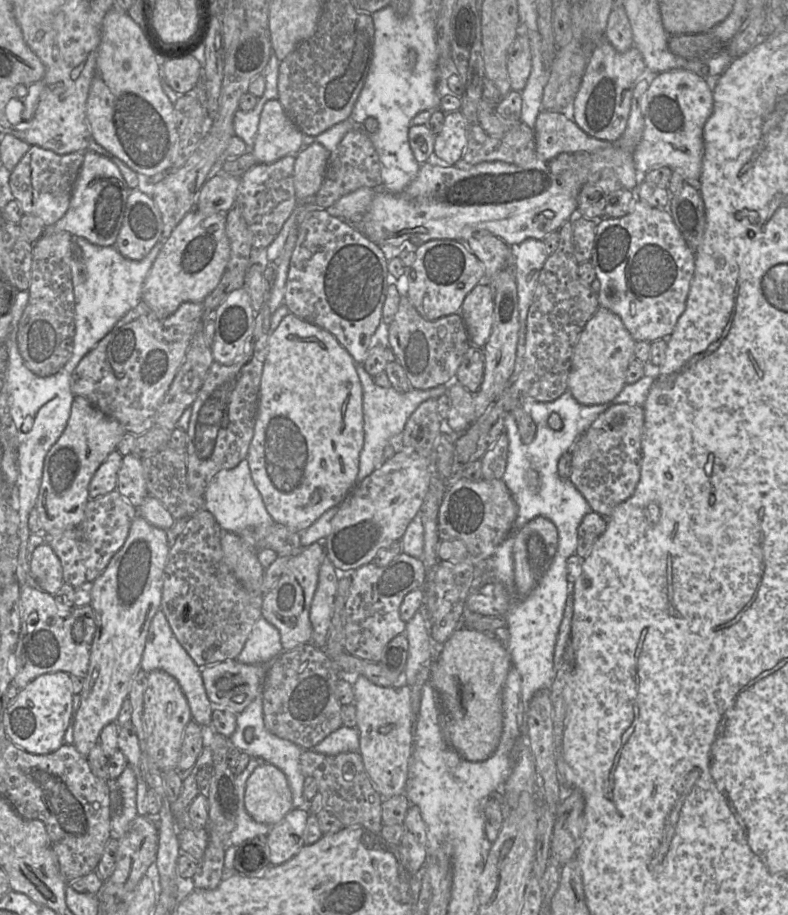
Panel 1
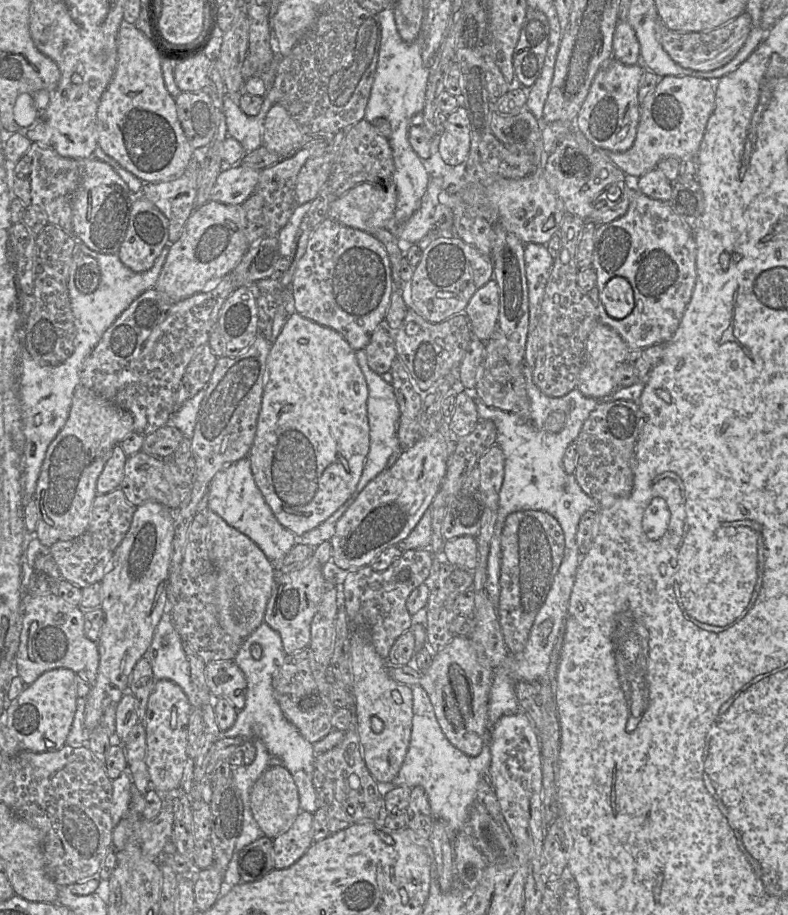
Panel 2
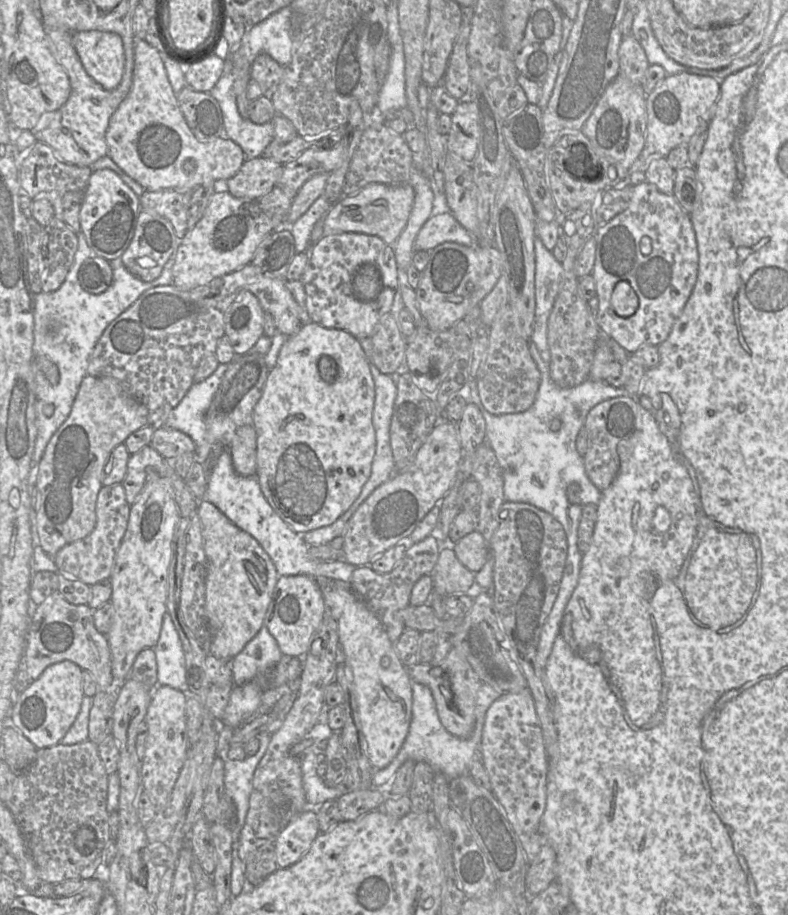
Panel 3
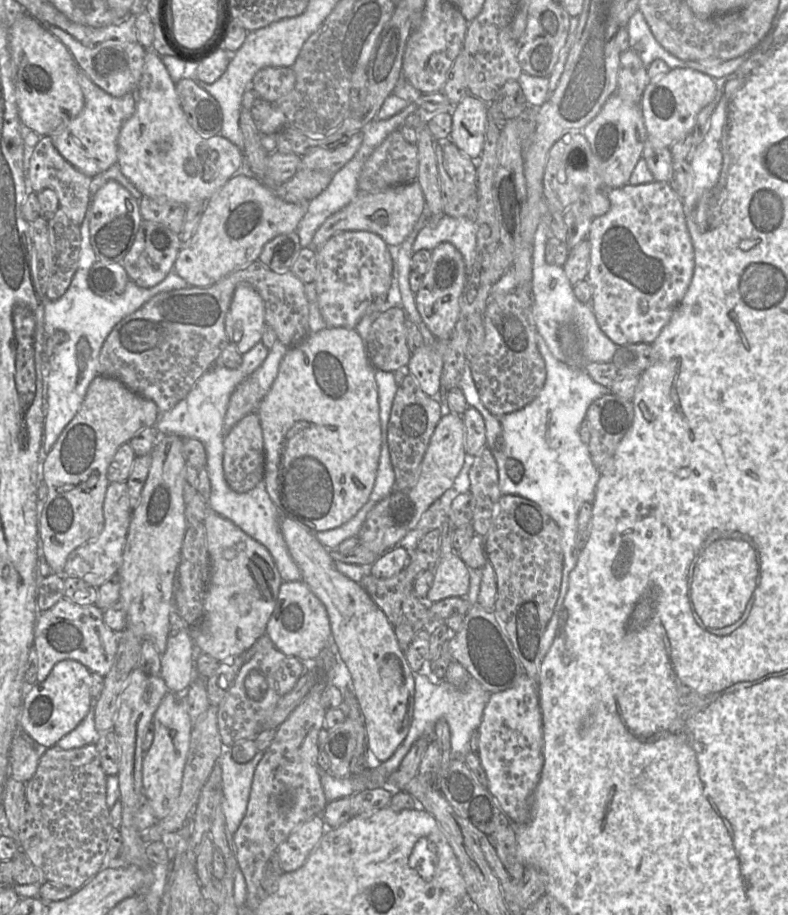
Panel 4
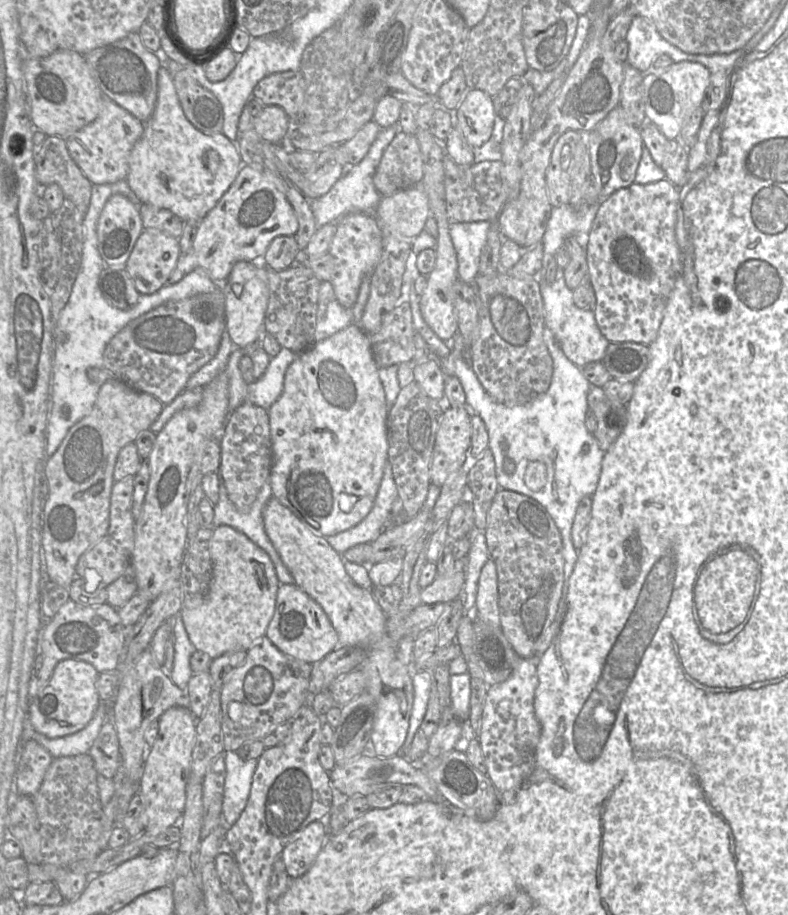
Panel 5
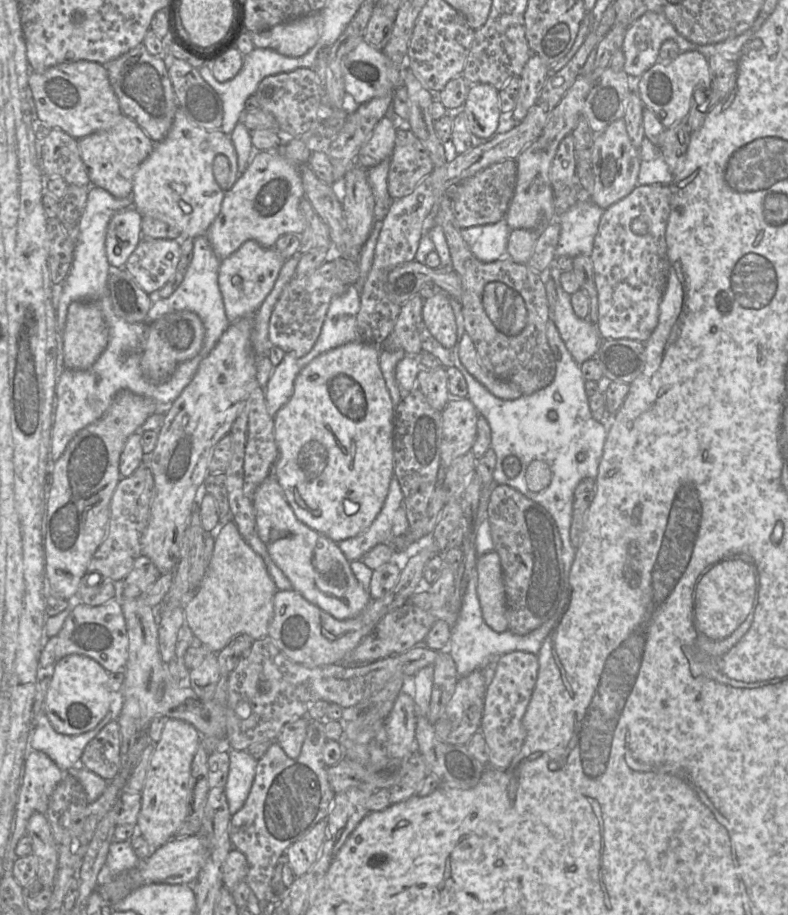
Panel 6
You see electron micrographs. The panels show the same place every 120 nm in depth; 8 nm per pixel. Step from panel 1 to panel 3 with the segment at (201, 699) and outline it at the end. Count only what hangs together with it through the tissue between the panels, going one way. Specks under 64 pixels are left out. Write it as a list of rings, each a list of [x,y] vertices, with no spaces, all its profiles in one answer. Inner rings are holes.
[[[168,612],[163,616],[160,636],[153,650],[157,662],[158,686],[170,686],[190,695],[182,642]]]

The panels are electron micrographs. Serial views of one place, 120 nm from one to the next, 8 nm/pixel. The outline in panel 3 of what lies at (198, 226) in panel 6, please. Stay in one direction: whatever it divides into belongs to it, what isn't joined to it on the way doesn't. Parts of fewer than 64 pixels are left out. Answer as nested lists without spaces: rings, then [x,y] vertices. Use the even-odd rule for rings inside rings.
[[[136,39],[134,46],[133,80],[130,92],[112,114],[106,131],[108,156],[128,176],[138,182],[145,190],[177,190],[192,192],[202,184],[212,184],[217,180],[233,177],[246,159],[241,147],[229,139],[224,133],[210,141],[196,139],[187,125],[178,105],[176,94],[168,80],[160,52],[144,39]],[[186,160],[195,161],[195,170],[186,173],[183,165]]]

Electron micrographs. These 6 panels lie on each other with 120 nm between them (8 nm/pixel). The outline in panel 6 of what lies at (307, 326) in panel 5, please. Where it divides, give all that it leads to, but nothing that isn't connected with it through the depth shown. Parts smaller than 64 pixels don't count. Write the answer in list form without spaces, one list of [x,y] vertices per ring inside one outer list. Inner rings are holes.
[[[329,257],[320,267],[304,276],[294,276],[282,291],[269,320],[268,338],[286,354],[303,357],[316,343],[331,300],[345,293],[345,285],[336,274],[336,261]]]

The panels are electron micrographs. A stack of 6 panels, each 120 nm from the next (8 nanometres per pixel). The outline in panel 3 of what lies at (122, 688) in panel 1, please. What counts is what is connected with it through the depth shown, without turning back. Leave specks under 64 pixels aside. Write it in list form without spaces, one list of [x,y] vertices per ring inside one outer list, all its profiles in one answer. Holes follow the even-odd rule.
[[[149,470],[146,483],[130,508],[128,525],[110,577],[113,606],[111,626],[106,634],[111,651],[111,671],[117,684],[128,677],[135,658],[145,648],[153,648],[159,639],[163,616],[167,612],[168,569],[172,539],[180,514],[168,479]]]

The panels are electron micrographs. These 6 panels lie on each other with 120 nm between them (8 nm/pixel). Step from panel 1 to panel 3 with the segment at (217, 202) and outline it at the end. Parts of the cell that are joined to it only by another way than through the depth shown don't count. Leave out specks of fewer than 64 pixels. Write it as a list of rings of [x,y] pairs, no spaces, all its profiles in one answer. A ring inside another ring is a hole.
[[[264,156],[246,158],[238,172],[226,180],[227,191],[243,200],[257,200],[268,193],[280,178],[283,165]]]

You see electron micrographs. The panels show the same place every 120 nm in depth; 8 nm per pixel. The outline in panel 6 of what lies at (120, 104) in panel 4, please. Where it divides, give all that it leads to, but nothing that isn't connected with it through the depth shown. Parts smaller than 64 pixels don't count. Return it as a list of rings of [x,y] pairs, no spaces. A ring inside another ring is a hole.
[[[123,114],[119,122],[110,129],[94,132],[77,140],[91,184],[107,190],[116,198],[133,196],[135,175],[155,146],[147,133]]]

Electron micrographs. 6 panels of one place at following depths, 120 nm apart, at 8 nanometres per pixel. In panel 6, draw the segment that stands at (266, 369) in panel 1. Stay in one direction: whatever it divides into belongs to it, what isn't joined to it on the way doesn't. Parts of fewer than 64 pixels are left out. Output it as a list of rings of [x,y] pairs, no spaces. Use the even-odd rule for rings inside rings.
[[[353,341],[331,349],[308,363],[294,381],[293,394],[288,402],[274,416],[274,434],[278,448],[278,459],[274,465],[274,475],[281,486],[285,498],[296,518],[310,529],[325,535],[334,542],[355,537],[364,532],[379,514],[394,476],[393,471],[393,415],[394,406],[386,387],[380,365],[379,349],[361,341]]]

